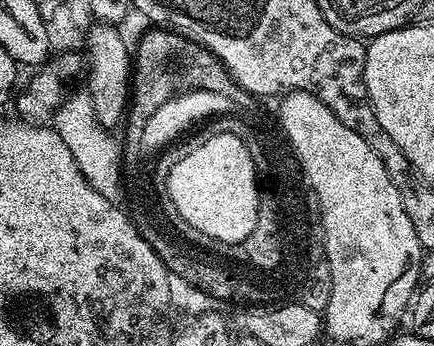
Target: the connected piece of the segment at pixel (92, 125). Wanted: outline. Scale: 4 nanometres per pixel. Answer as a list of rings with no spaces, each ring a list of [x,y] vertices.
[[[86,91],[74,93],[65,98],[62,104],[58,106],[52,117],[53,128],[57,129],[60,139],[64,139],[64,147],[72,153],[72,159],[76,159],[76,167],[88,179],[104,199],[115,203],[121,202],[124,197],[124,186],[122,187],[122,169],[118,166],[120,162],[120,153],[117,147],[105,133],[104,128],[96,119],[96,113],[93,110],[93,103],[90,95]]]

